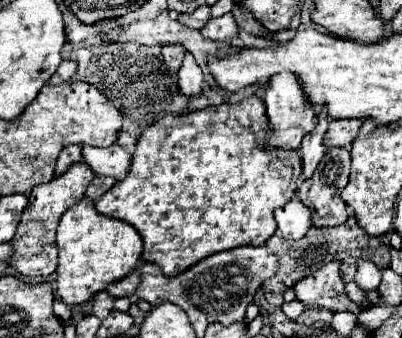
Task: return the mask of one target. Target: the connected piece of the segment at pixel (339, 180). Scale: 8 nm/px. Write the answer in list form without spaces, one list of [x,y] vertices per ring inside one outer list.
[[[332,147],[322,157],[322,161],[316,167],[314,175],[310,179],[302,181],[302,185],[298,187],[300,201],[306,207],[310,207],[310,211],[312,211],[312,223],[316,227],[334,227],[334,225],[340,225],[340,223],[344,223],[348,219],[346,203],[340,197],[340,191],[348,183],[348,175],[350,175],[350,153],[344,147],[340,147],[340,149]]]

